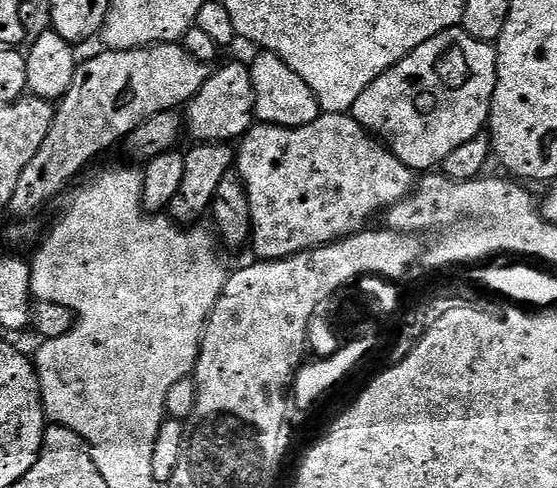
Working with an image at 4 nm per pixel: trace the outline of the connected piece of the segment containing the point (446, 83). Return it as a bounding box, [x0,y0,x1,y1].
[349,26,497,173]

